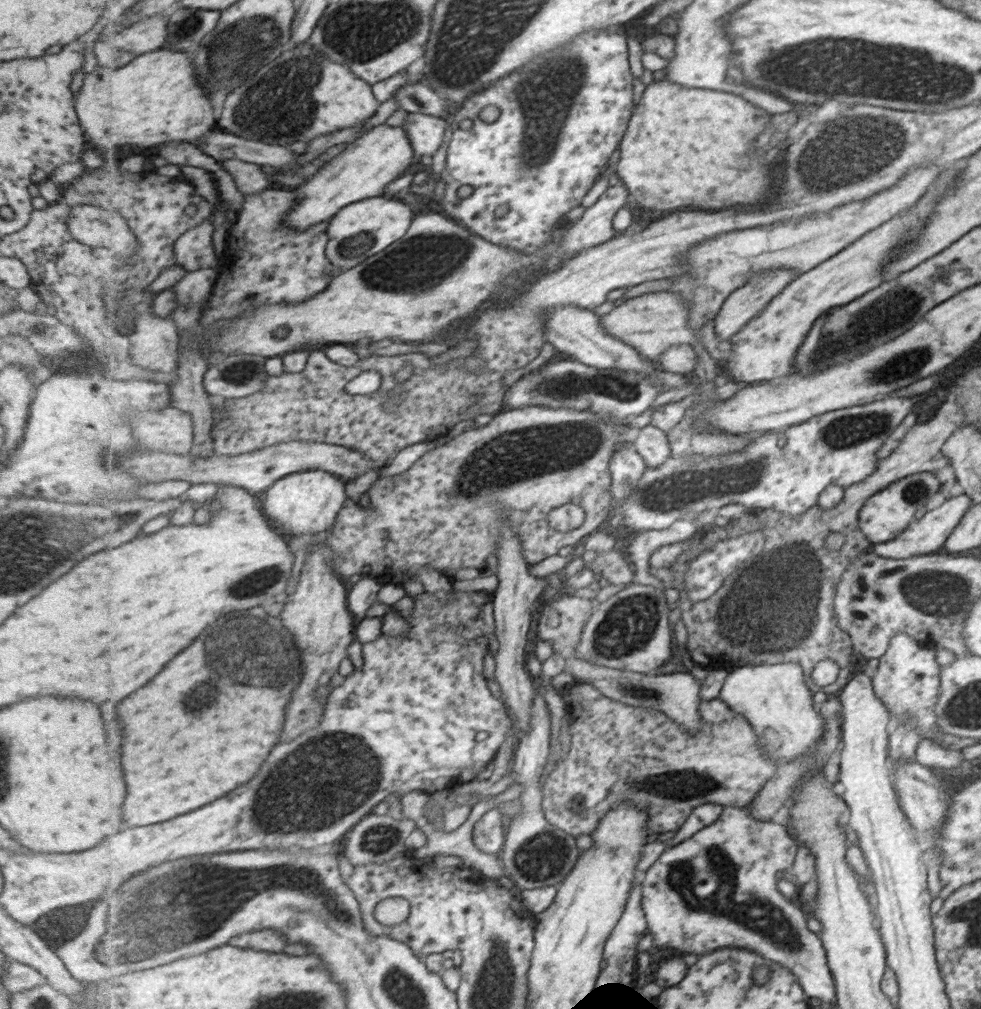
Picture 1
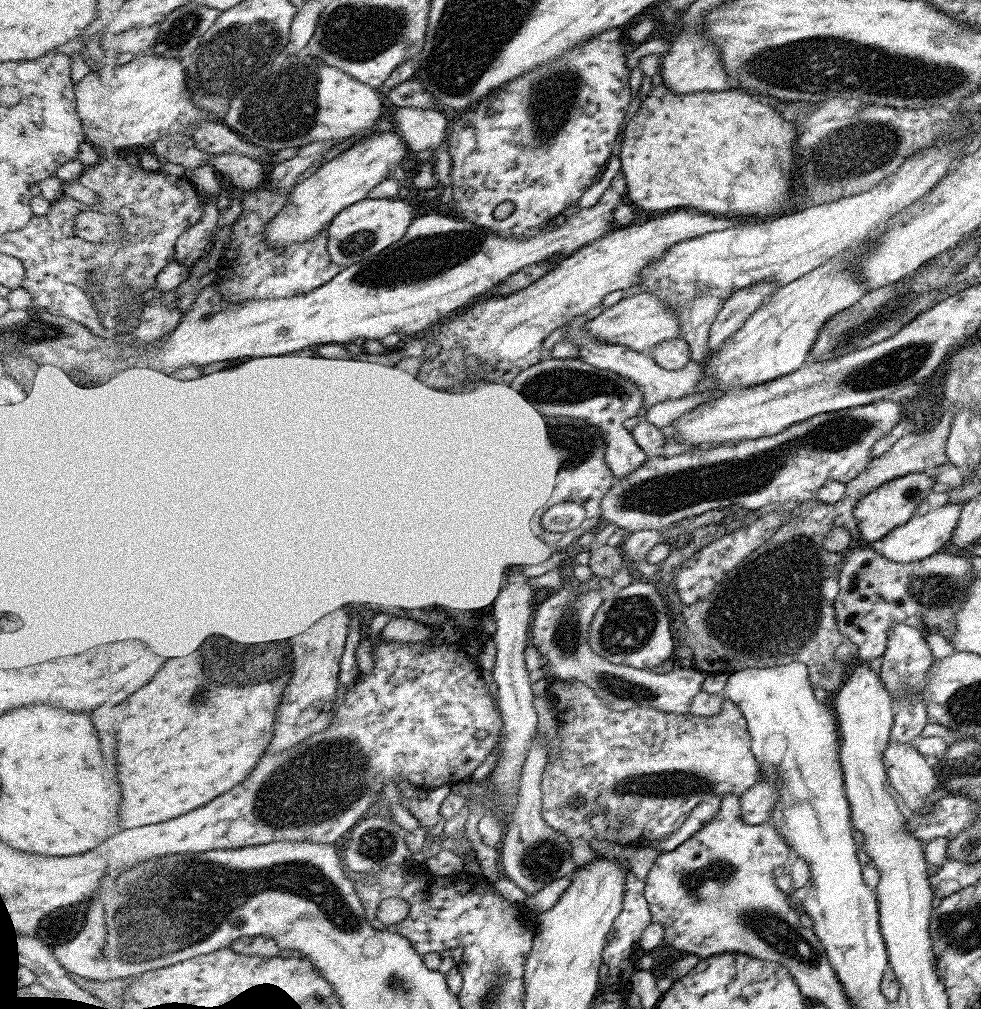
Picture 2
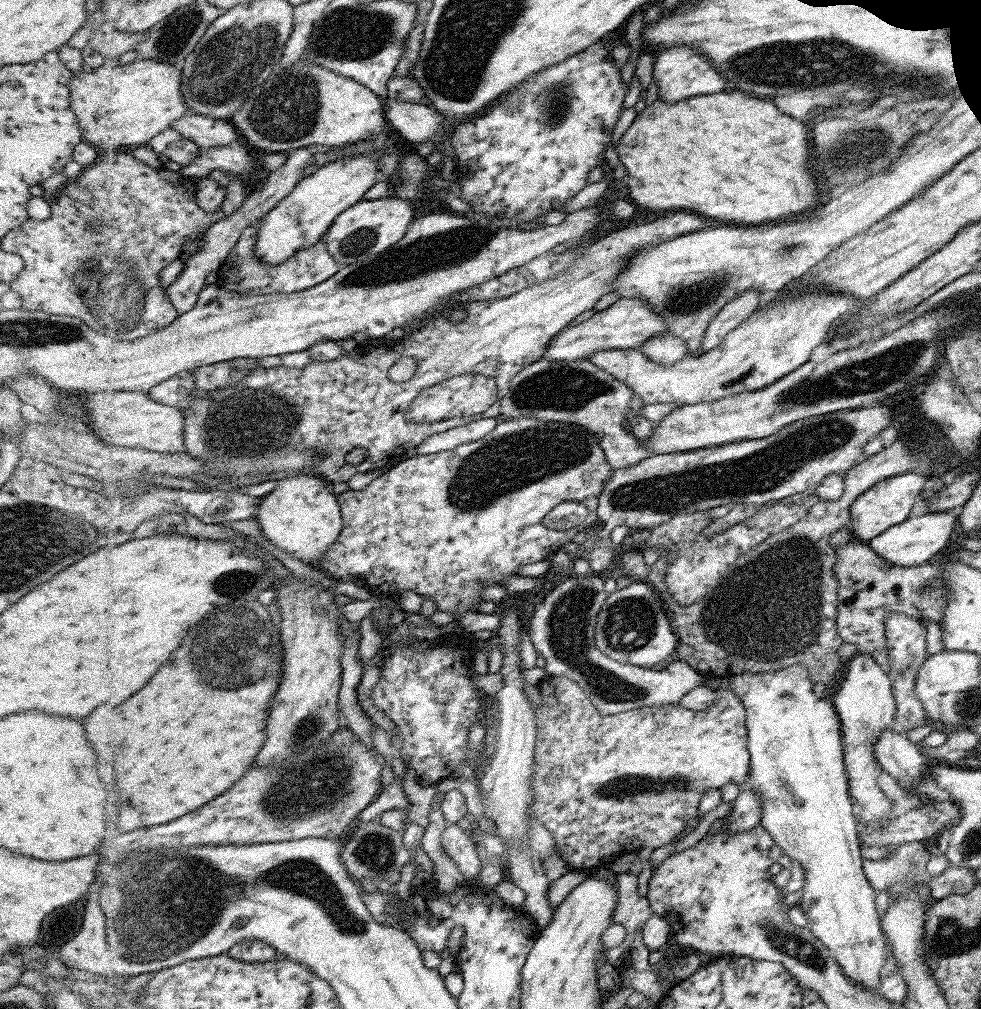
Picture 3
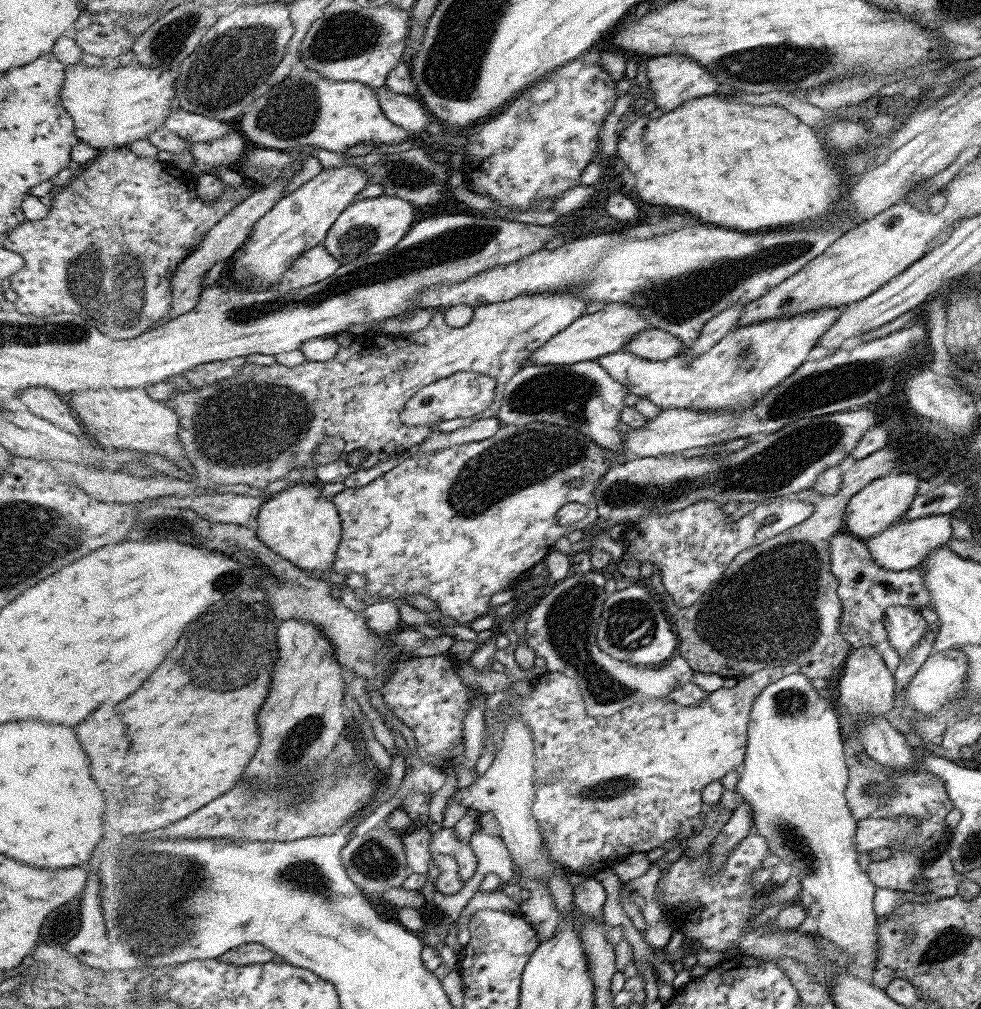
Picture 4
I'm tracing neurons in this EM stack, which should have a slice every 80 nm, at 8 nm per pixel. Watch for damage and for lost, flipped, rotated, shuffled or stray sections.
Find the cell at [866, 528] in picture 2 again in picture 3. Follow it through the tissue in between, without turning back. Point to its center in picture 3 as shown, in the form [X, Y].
[887, 504]

